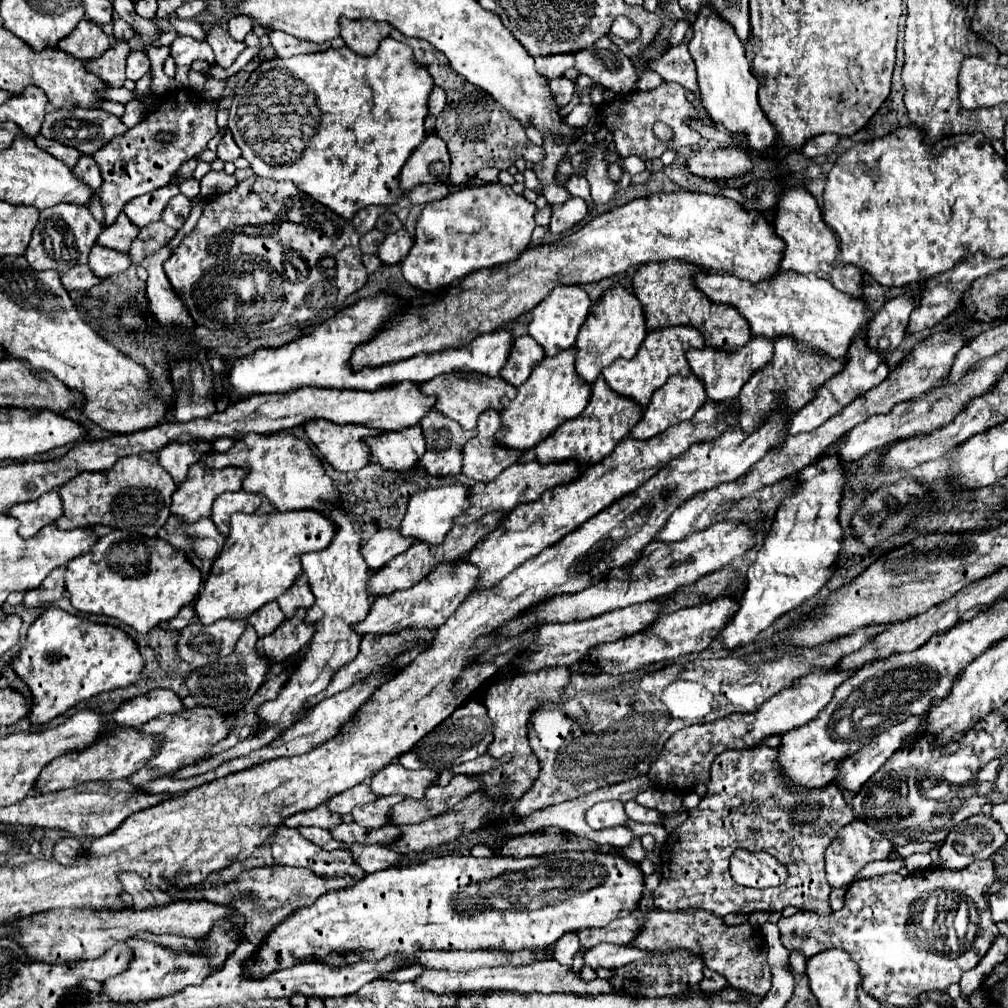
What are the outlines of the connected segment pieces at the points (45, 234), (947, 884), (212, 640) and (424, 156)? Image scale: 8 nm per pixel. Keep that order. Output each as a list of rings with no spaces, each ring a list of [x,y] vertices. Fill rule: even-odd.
[[[57,204],[53,208],[45,208],[39,212],[37,228],[33,230],[33,238],[25,252],[27,262],[35,270],[55,270],[63,272],[77,264],[85,264],[91,246],[95,244],[97,236],[101,234],[103,226],[93,218],[87,206],[77,204]]]
[[[991,858],[979,860],[977,864],[969,864],[969,868],[963,870],[953,870],[953,872],[935,870],[935,872],[937,872],[937,886],[935,886],[937,890],[947,890],[947,888],[957,890],[961,898],[975,902],[985,912],[983,908],[987,906],[985,896],[989,886],[995,882],[995,874],[997,874],[997,868]]]
[[[195,620],[179,632],[177,652],[181,660],[187,660],[199,668],[229,656],[243,630],[243,620],[217,620],[217,624],[209,626]]]
[[[431,132],[419,148],[409,156],[405,162],[399,184],[401,190],[411,190],[419,184],[431,184],[431,182],[447,182],[449,176],[449,152],[447,144]]]

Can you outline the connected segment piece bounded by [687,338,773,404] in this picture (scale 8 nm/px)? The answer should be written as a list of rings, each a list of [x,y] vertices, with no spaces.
[[[751,338],[739,352],[727,354],[727,352],[719,352],[711,346],[705,348],[691,348],[687,352],[687,362],[691,366],[691,372],[703,382],[707,398],[711,398],[713,402],[727,402],[727,400],[737,400],[741,388],[747,384],[747,380],[753,376],[755,370],[763,368],[773,356],[773,342],[769,338]]]

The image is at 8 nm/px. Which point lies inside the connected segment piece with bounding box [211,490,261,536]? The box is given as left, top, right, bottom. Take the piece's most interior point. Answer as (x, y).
(230, 502)

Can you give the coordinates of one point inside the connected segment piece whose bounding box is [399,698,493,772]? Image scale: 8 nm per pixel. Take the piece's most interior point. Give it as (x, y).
(463, 731)

